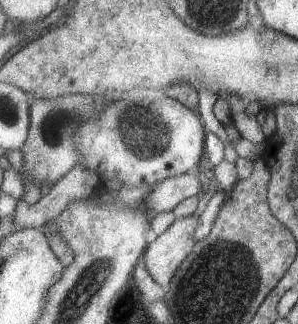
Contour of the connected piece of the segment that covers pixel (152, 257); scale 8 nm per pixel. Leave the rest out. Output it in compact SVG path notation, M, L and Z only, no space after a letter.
M200 215L175 221L154 240L146 252L146 266L156 282L164 288L172 282L180 264L188 258L197 243L194 232L198 230Z

